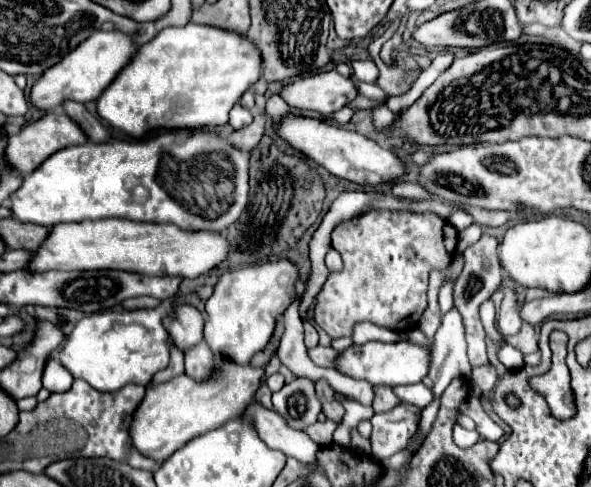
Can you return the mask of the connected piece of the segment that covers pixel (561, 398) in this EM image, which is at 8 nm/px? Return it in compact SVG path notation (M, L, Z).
M556 330L551 333L549 341L552 351L551 369L545 375L533 377L531 385L545 397L551 413L557 415L557 419L569 419L575 413L575 405L573 391L569 387L569 369L565 363L568 336Z

